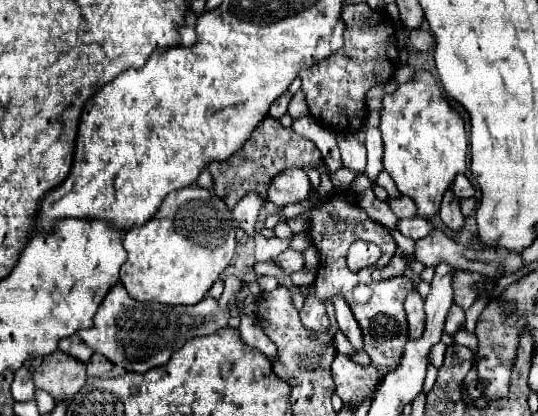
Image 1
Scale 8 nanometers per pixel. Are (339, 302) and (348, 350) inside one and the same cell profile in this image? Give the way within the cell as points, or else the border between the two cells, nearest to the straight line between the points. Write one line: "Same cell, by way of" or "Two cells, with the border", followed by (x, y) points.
Two cells, with the border (339, 330), (348, 338), (348, 341), (352, 343), (352, 345), (356, 348), (357, 352)

